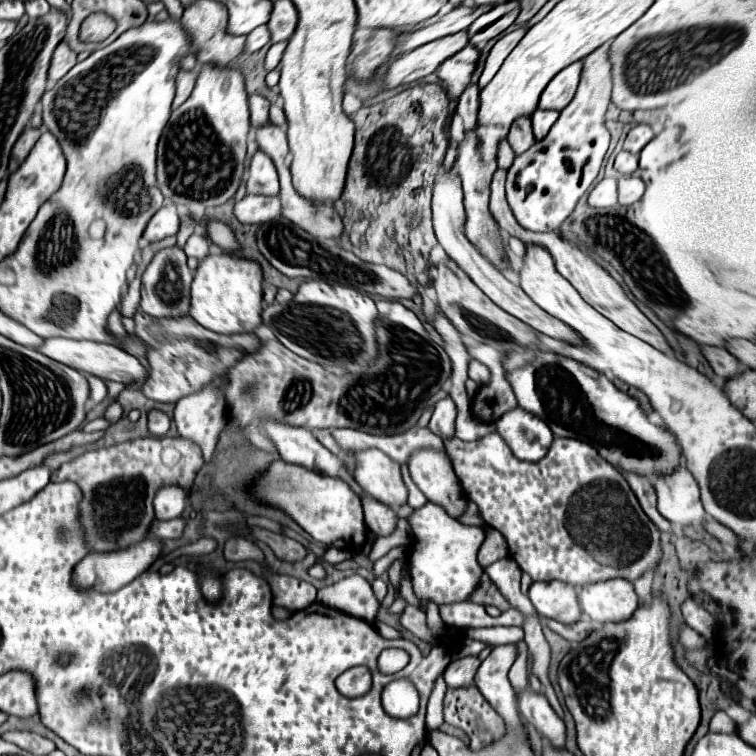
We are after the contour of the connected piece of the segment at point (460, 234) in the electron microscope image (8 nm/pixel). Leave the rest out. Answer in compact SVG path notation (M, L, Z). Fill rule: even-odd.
M452 114L450 118L446 120L446 138L448 138L448 150L446 150L446 158L440 166L440 172L436 176L436 182L434 182L434 196L432 196L432 214L434 214L434 232L436 232L436 238L440 242L440 246L446 250L446 254L458 262L458 266L474 280L474 284L478 284L478 288L490 296L490 300L494 300L502 310L510 312L512 316L520 318L522 322L530 324L532 328L536 328L540 334L546 334L546 336L552 336L552 338L558 338L558 340L564 340L564 342L572 342L572 344L580 344L582 340L578 338L578 332L572 330L570 326L566 326L566 322L562 320L554 320L554 316L550 316L546 310L542 312L542 308L530 300L530 296L518 286L518 284L512 284L508 278L502 276L502 272L490 264L480 252L478 248L474 248L474 244L470 244L470 240L466 238L464 234L464 222L466 222L466 212L464 212L464 194L462 194L462 186L460 186L460 180L458 176L454 174L454 160L456 160L456 152L458 152L458 142L452 140L450 136L450 124L452 124Z

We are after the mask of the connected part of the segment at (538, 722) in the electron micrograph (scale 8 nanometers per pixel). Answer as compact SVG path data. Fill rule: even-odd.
M524 690L520 694L520 714L542 734L542 738L552 744L554 748L564 748L566 744L566 726L562 718L556 716L556 712L550 708L544 694L534 694L530 690Z

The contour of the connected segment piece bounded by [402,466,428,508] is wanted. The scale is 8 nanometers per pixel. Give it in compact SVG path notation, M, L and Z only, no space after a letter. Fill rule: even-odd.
M402 466L402 476L404 476L406 486L408 486L408 490L410 490L408 504L410 504L412 508L422 508L422 506L428 502L428 498L426 498L426 496L420 492L420 488L412 482L412 478L410 478L410 474L408 474L408 468L406 468L406 466Z

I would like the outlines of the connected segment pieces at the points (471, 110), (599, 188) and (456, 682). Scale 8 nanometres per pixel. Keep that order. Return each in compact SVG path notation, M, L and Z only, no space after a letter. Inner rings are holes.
M470 84L466 92L460 96L456 112L462 116L466 132L476 128L476 120L478 120L478 86L476 84Z
M612 178L600 180L588 194L588 206L592 206L592 208L616 206L616 180L612 180Z
M466 656L466 658L452 662L444 672L446 684L452 688L462 688L462 686L474 684L474 672L478 670L478 664L480 664L478 656Z

